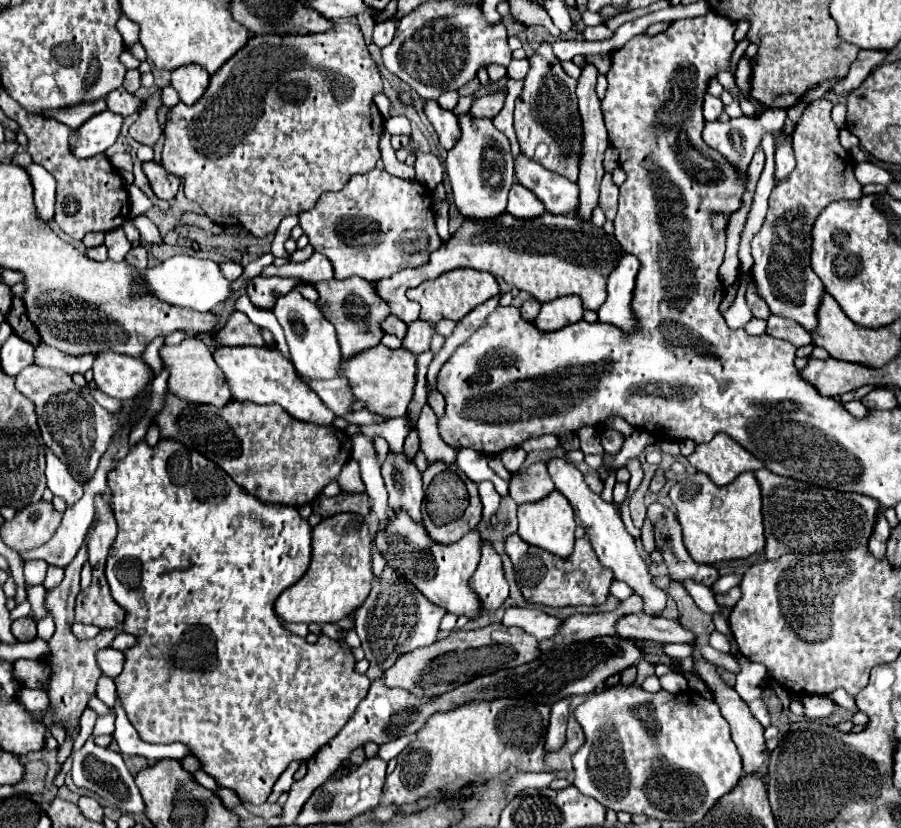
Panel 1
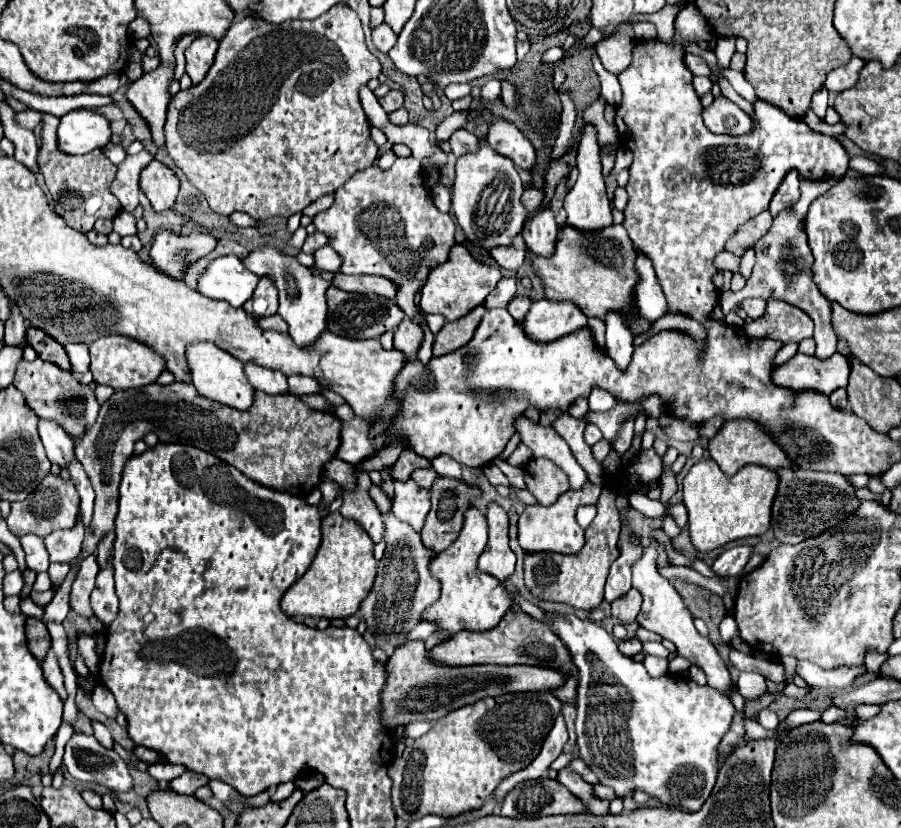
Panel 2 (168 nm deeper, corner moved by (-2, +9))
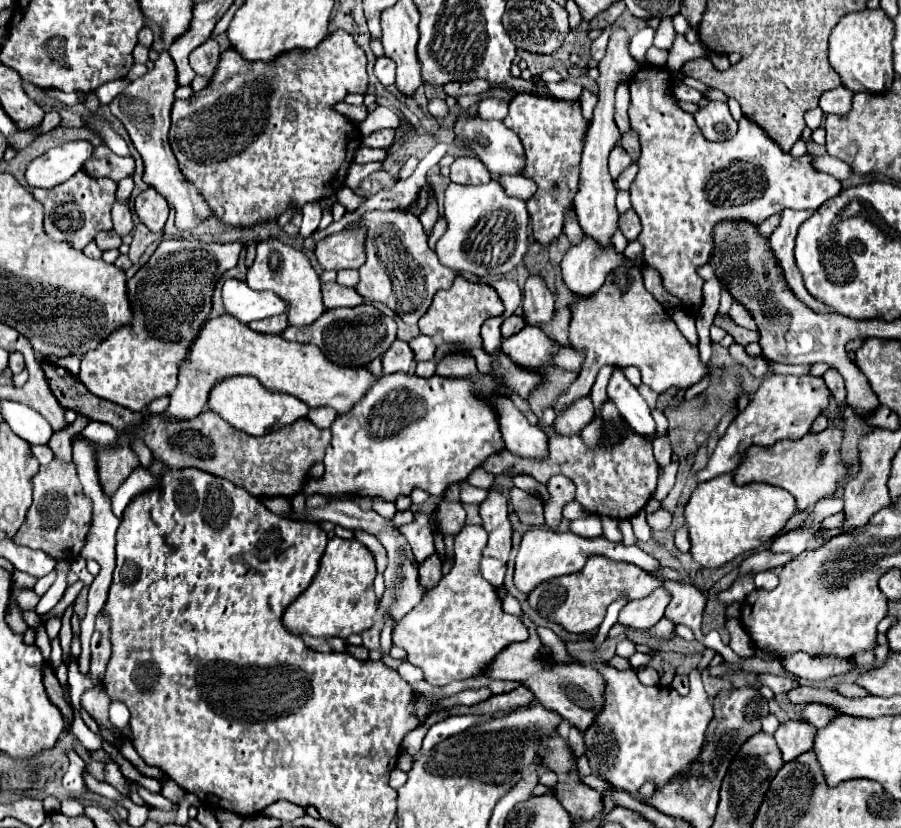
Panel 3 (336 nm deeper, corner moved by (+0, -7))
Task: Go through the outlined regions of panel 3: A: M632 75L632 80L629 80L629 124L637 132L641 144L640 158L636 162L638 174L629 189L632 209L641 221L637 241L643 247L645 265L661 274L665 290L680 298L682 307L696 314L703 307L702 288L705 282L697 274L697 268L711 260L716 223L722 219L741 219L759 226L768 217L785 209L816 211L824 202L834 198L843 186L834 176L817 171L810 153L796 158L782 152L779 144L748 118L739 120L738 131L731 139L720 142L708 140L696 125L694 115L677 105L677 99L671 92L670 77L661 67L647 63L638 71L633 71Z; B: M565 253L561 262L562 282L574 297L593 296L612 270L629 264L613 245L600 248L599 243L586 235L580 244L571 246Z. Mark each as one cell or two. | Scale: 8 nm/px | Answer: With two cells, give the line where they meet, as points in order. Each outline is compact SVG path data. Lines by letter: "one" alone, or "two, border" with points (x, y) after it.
A: one
B: one

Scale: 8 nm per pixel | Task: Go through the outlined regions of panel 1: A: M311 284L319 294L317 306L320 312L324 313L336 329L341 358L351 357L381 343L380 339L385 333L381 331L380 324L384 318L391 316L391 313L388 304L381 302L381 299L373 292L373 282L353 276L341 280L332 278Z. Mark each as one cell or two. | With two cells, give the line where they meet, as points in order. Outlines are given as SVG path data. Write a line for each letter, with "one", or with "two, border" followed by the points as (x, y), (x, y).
A: one

